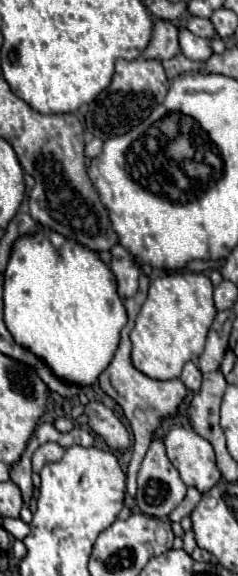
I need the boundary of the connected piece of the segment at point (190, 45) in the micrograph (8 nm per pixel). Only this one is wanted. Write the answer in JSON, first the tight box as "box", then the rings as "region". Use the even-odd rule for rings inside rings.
{"box":[179,29,213,61],"region":[[[179,29],[181,53],[191,61],[207,61],[213,55],[209,43],[211,43],[209,39],[199,39],[197,35],[193,35],[187,29]]]}

